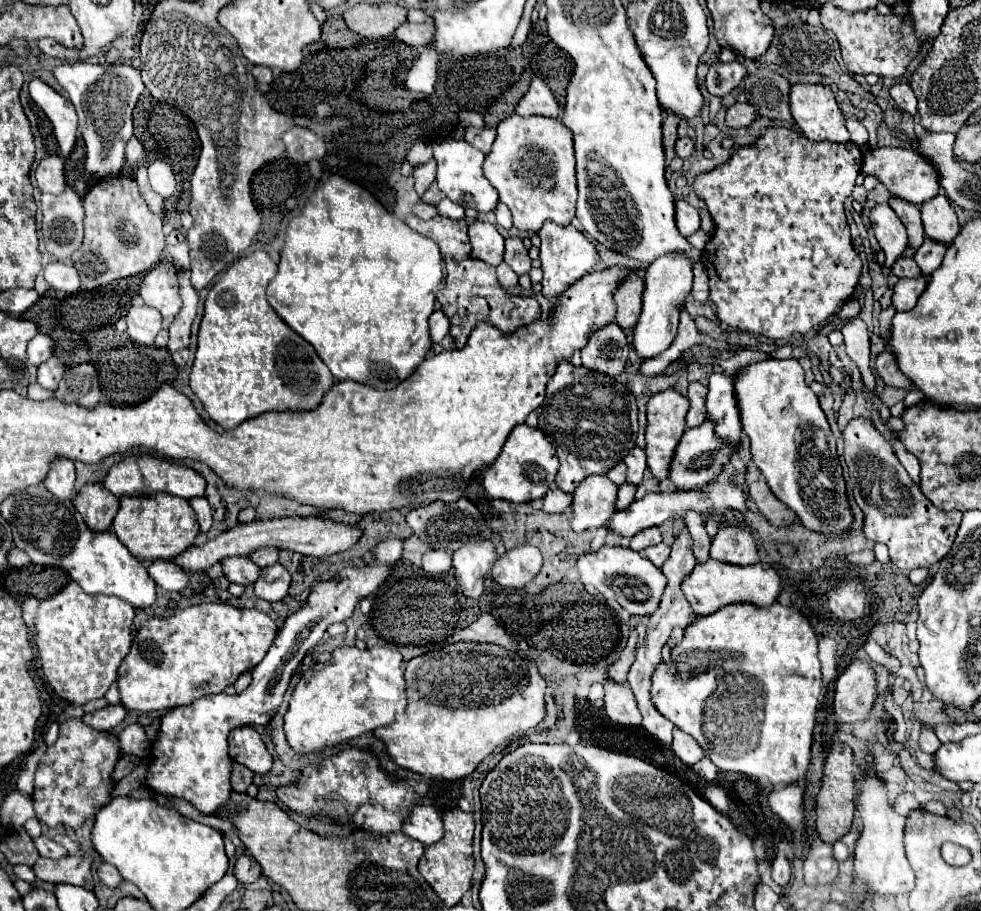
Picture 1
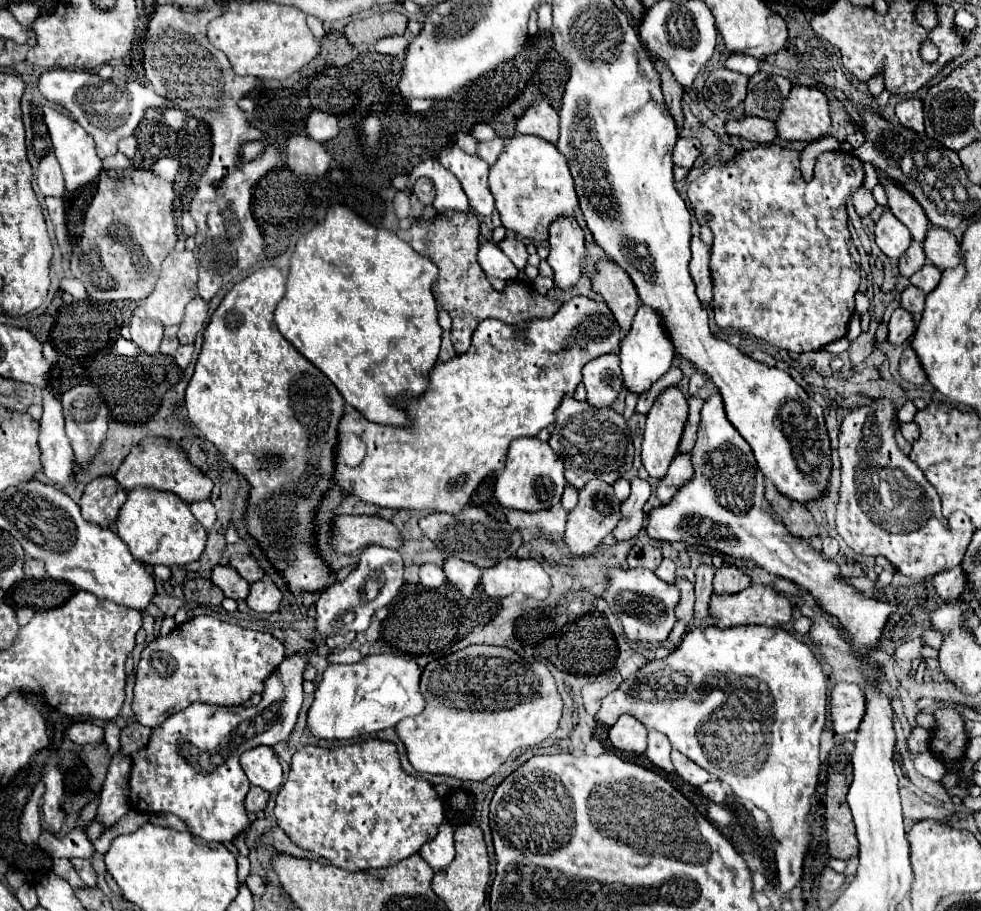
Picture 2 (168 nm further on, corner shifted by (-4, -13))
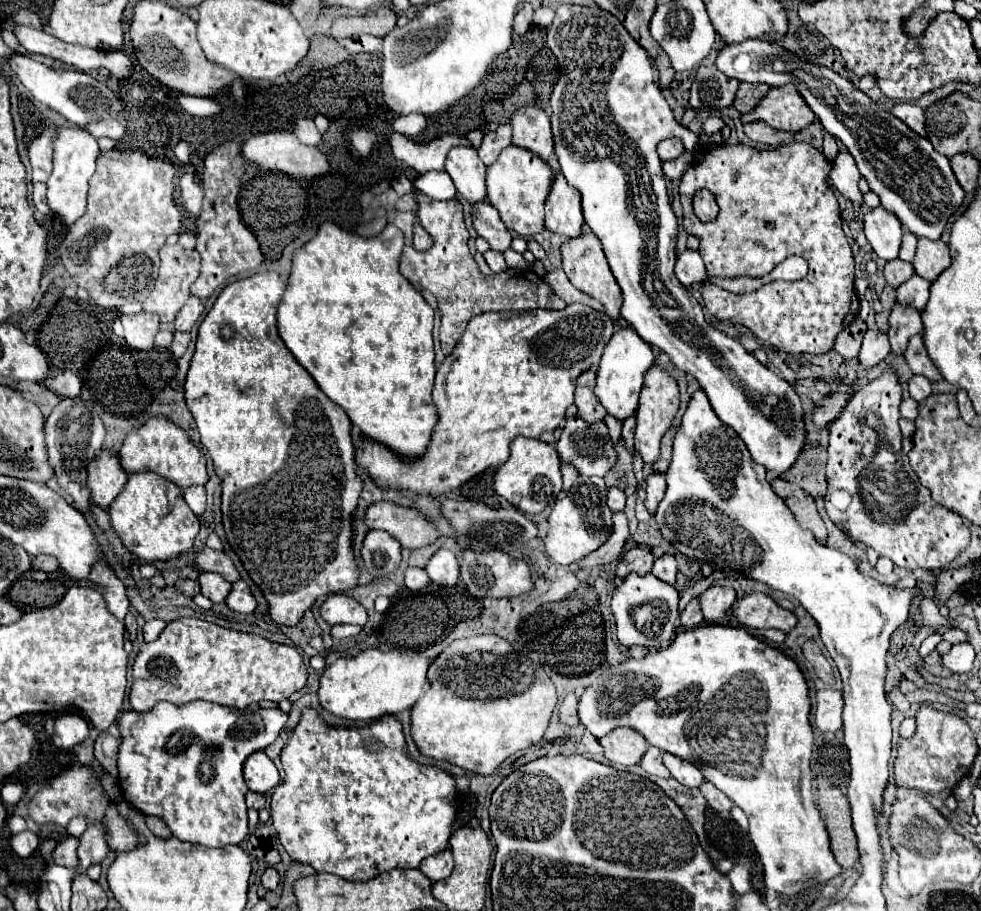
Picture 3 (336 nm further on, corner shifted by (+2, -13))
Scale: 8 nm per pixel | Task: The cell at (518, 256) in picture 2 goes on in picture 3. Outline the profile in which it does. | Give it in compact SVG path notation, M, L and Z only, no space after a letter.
M486 199L474 205L472 219L474 219L476 231L490 243L490 249L492 249L492 251L504 253L506 249L510 249L510 245L512 245L512 235L510 235L510 231L504 227L504 223L500 221L496 209L494 209Z

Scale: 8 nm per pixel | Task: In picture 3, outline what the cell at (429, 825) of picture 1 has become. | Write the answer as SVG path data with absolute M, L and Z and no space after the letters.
M444 849L444 851L438 851L438 853L422 859L420 871L430 881L440 881L440 879L446 879L452 873L452 867L454 867L452 853L450 853L450 849Z

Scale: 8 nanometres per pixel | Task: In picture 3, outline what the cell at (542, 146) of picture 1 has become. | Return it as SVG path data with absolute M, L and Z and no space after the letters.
M516 145L506 147L498 161L486 169L486 189L488 189L488 201L498 211L502 223L516 231L520 237L534 237L542 233L544 229L544 203L554 183L554 169L542 161L540 157L534 157L534 153L526 153L526 149L518 149Z

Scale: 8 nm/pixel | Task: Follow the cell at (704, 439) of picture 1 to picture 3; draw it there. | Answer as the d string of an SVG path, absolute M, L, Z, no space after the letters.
M652 473L646 479L646 507L650 513L656 511L658 503L662 501L664 493L666 493L666 475L664 473Z

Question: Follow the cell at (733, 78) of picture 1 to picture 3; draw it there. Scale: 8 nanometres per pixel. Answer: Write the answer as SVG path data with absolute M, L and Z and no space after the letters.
M700 67L690 89L692 109L704 109L708 113L722 111L734 103L738 81L726 77L716 67Z

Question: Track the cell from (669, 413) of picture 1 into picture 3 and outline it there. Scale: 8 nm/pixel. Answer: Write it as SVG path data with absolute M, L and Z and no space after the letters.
M654 365L648 371L650 373L646 373L646 377L644 377L644 387L640 391L640 403L638 403L638 413L636 413L638 425L636 425L636 435L634 435L634 449L636 449L636 453L640 453L640 457L646 465L654 465L654 461L658 459L660 439L670 429L672 419L678 411L678 385L658 365Z

